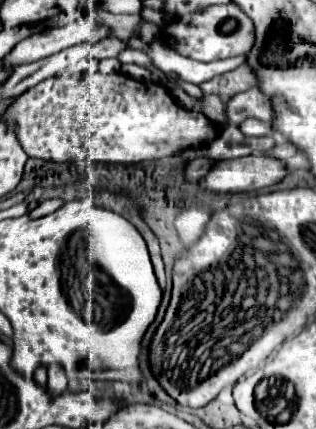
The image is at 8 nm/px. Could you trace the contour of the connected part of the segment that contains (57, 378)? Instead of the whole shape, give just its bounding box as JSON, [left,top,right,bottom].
[47,366,67,396]

